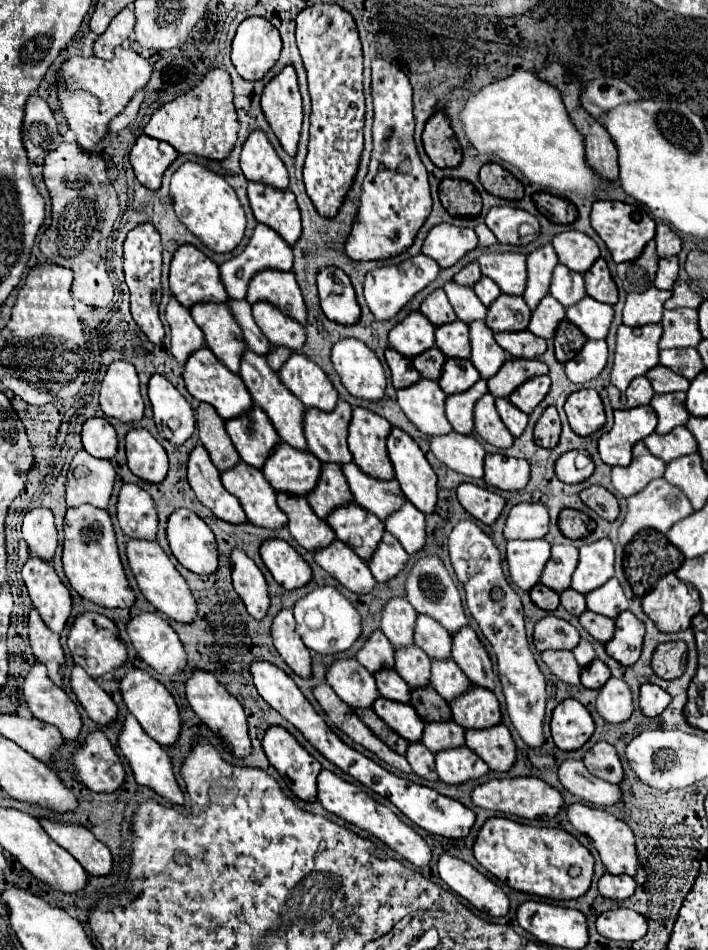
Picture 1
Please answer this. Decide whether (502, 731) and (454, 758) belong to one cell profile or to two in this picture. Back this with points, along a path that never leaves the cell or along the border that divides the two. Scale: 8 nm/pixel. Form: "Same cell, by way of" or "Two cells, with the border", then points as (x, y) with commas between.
Two cells, with the border (466, 745), (474, 754), (477, 754), (486, 762), (490, 770)

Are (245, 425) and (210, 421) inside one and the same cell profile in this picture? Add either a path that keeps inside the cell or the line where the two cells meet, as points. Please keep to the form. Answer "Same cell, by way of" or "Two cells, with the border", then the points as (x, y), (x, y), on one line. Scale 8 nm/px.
Two cells, with the border (225, 421), (226, 430), (240, 455), (241, 461)

